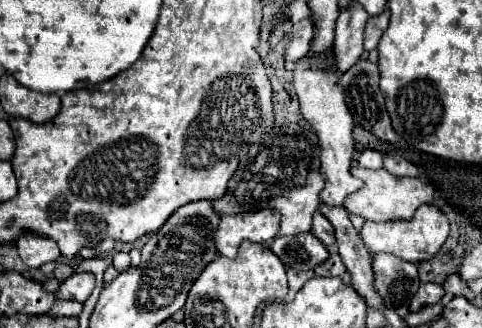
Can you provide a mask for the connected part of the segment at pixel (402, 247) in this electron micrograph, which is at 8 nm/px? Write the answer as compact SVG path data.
M421 205L415 211L415 217L411 221L389 221L389 223L373 223L365 221L359 237L363 239L365 247L371 253L391 253L403 261L427 261L435 257L435 253L441 249L449 235L449 221L447 217L433 205Z

